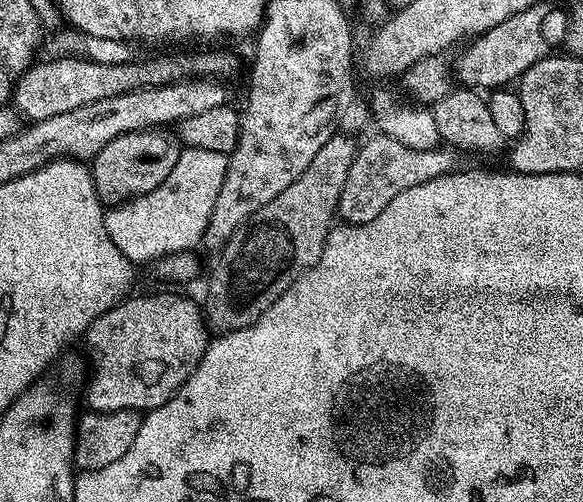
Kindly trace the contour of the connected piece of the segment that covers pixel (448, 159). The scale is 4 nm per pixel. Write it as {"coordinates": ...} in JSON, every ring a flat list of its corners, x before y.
{"coordinates":[[376,132,374,136,356,148,353,167,349,167,345,187,341,187,337,217,347,225,369,223,383,210,385,203,401,195,401,191,421,187,421,183,429,183,429,179,437,179,456,168,457,153,454,148,436,147,417,151,417,147,405,147,405,143,397,143,397,139,389,139,384,133]]}

